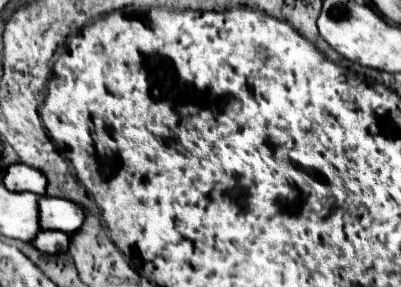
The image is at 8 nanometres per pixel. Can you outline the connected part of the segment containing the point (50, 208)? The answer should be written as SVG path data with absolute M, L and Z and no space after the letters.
M40 196L38 220L42 230L60 230L72 234L84 222L84 212L80 212L76 204L68 204L68 200Z

